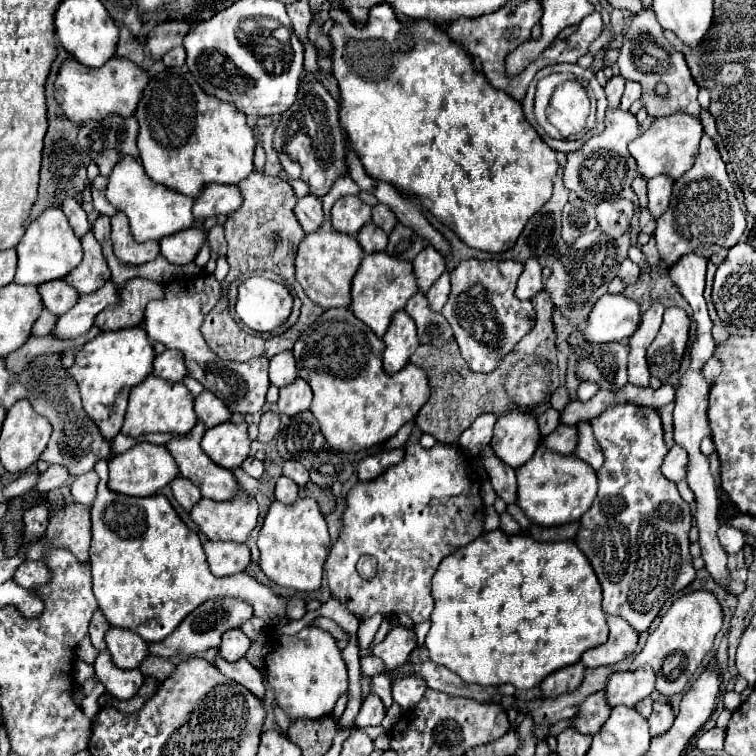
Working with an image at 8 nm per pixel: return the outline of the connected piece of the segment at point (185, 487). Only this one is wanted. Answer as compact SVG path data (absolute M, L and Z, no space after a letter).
M175 478L175 480L171 482L171 490L173 490L175 500L177 500L187 512L201 500L201 492L199 492L199 488L193 486L189 480Z

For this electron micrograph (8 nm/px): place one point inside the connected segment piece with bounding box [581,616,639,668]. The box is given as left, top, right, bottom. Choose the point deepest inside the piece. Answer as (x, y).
(623, 639)

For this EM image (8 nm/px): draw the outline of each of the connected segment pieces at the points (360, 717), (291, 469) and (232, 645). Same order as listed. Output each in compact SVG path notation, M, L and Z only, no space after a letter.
M369 694L363 704L361 704L361 710L357 714L357 728L363 728L363 726L381 726L381 720L385 718L385 706L383 702L379 700L377 694Z
M293 460L285 462L285 466L283 466L283 476L291 478L297 486L305 486L305 484L309 482L309 474L307 474L307 470L305 470L299 462L293 462Z
M239 628L227 630L227 632L223 634L221 646L219 646L219 654L221 654L223 660L235 662L235 660L241 660L241 658L247 654L249 646L251 646L251 640L249 640Z

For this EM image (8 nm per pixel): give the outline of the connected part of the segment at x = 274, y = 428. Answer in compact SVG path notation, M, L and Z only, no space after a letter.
M265 412L261 416L261 422L259 422L259 440L263 444L267 444L269 440L275 438L275 434L279 432L279 414L275 412Z

